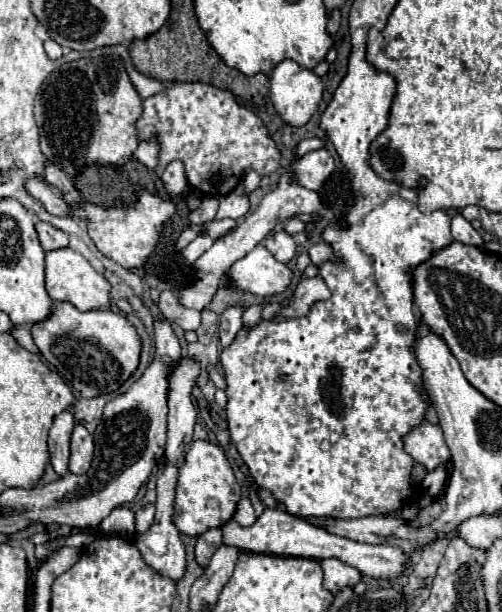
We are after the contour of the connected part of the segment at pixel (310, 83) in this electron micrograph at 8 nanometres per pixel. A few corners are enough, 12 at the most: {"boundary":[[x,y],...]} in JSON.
{"boundary":[[293,60],[271,72],[269,98],[289,126],[317,112],[323,82]]}

